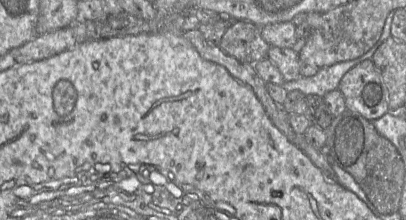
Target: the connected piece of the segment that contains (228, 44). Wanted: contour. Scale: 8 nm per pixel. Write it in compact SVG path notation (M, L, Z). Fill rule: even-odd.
M244 20L231 21L222 36L219 47L228 55L242 63L254 65L256 62L267 58L270 45L262 38L261 27Z

